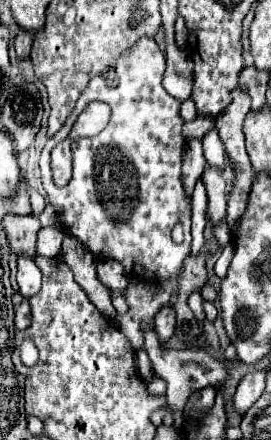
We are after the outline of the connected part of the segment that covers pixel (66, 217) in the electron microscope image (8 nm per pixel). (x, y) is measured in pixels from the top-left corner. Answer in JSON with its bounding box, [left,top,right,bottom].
[41,38,191,280]

